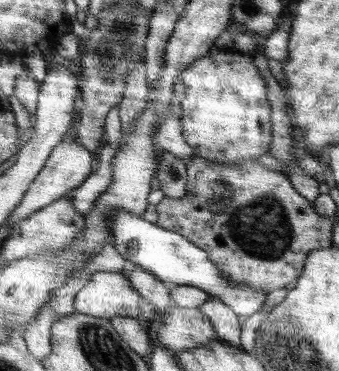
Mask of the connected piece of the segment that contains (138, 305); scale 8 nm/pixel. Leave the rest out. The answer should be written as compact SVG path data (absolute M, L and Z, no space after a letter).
M95 272L90 280L76 293L73 300L75 311L95 317L112 319L114 317L132 317L147 321L156 321L156 312L149 302L134 290L129 279L122 273Z

